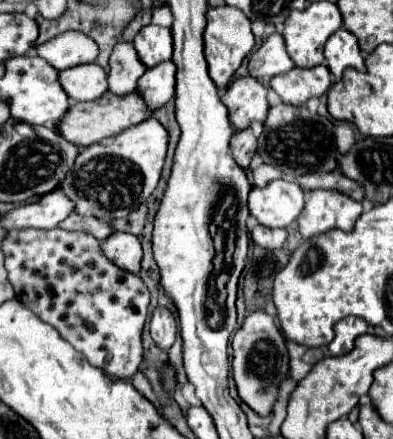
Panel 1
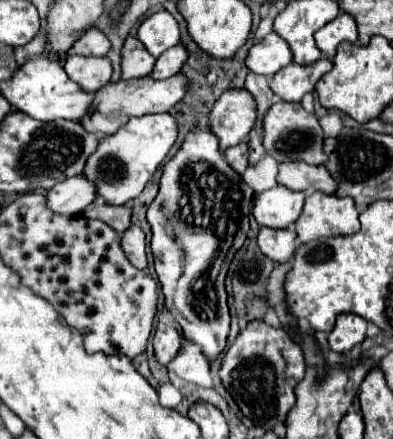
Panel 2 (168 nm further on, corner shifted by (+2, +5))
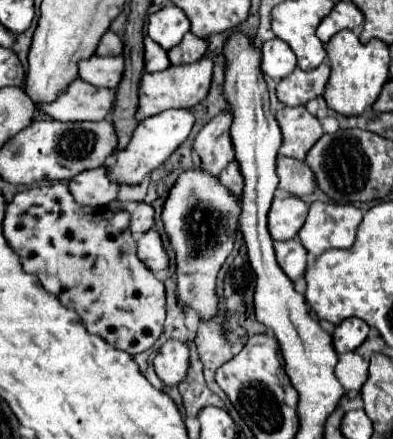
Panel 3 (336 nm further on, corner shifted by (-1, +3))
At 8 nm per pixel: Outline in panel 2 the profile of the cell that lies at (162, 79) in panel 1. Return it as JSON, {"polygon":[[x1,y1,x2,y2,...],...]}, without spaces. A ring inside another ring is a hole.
{"polygon":[[176,44,172,48,168,48,156,62,154,70,152,70,152,78,156,80,164,80,170,78,174,74,178,74,184,66,184,62,188,60,188,50,184,44]]}

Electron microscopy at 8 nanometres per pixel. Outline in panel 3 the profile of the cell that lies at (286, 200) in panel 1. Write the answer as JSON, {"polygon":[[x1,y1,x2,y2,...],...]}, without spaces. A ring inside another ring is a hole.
{"polygon":[[275,198,269,210,269,232,275,240,291,240,307,218,309,206,297,198]]}

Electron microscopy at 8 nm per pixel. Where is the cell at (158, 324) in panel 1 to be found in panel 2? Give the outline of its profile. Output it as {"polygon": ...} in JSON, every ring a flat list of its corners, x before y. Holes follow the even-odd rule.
{"polygon":[[158,324,152,342,154,342,156,360,162,366,168,366,168,362,174,360,178,350,180,350,180,332,178,330,170,330,164,324]]}

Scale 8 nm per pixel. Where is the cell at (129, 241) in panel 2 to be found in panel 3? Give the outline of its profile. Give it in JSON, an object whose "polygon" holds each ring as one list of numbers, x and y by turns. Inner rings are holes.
{"polygon":[[153,228,149,232,145,232,141,240,137,240,137,256,153,272,167,270,167,266,169,266,169,258,163,250,161,238,159,238,157,230,153,230]]}

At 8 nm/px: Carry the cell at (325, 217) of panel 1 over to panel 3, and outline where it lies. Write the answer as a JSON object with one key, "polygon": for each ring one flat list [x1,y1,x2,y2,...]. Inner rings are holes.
{"polygon":[[313,202,309,216,297,238,311,256,319,256,331,248,351,248,363,214,353,204]]}

